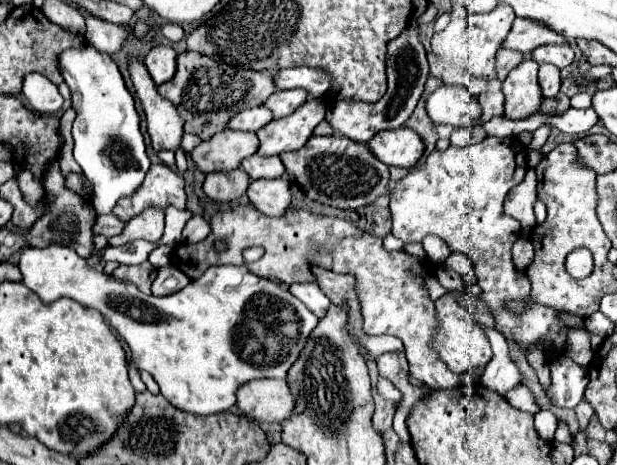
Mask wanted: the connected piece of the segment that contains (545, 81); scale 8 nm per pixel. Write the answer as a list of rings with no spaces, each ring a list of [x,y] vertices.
[[[541,64],[539,66],[539,86],[541,86],[541,92],[545,98],[553,98],[561,86],[559,68],[553,64]]]

